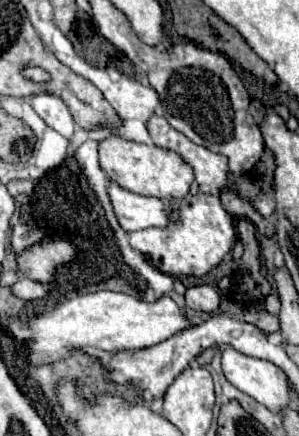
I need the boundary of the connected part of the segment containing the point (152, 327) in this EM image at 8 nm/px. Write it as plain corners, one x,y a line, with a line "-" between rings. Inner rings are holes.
100,290
94,294
84,294
84,296
76,296
72,300
66,300
64,304
56,306
52,312
38,316
36,320
32,320
28,326
32,330
32,336
28,338
28,360
32,364
46,364
46,362
54,362
62,356
66,356
72,348
96,348
96,350
138,350
138,348
146,348
146,346
154,346
160,344
168,338
172,338
176,332
184,330
190,324
186,312
182,308
178,308
178,304
170,298
158,298
158,300
144,300
140,296
132,296
132,294
124,294
124,292
112,292
112,290

